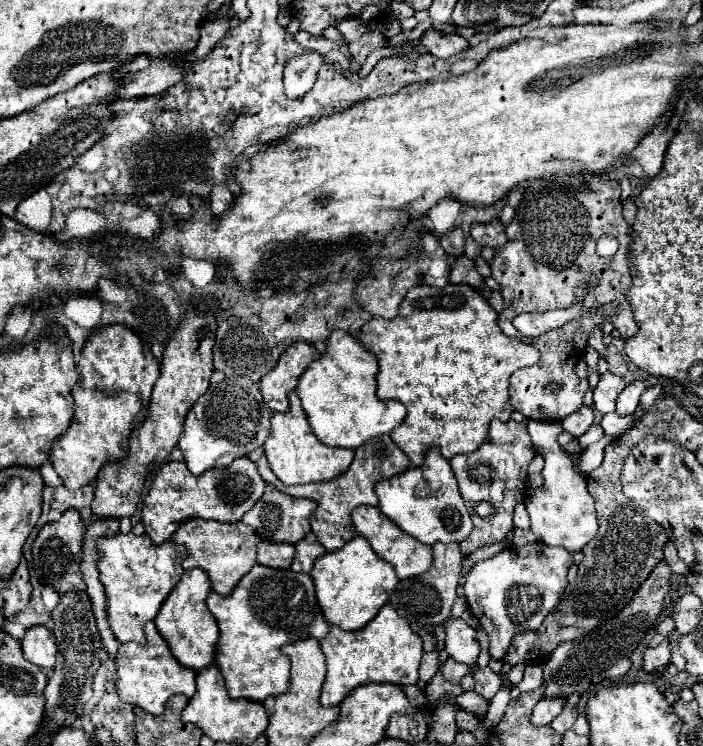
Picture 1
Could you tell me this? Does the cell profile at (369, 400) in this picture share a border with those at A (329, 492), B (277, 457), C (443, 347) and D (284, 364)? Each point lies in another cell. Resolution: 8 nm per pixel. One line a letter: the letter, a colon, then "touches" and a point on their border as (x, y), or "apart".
A: touches (372, 438)
B: touches (312, 428)
C: touches (376, 384)
D: touches (304, 371)

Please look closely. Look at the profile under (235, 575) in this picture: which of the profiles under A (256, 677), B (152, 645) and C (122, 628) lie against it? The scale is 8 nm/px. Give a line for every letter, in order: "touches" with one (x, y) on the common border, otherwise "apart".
A: touches (235, 585)
B: apart
C: touches (185, 550)

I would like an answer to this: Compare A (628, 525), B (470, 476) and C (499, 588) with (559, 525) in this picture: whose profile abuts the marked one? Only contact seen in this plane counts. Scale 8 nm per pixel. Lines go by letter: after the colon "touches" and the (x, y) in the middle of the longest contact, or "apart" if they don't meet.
A: touches (595, 510)
B: touches (530, 438)
C: touches (554, 545)

